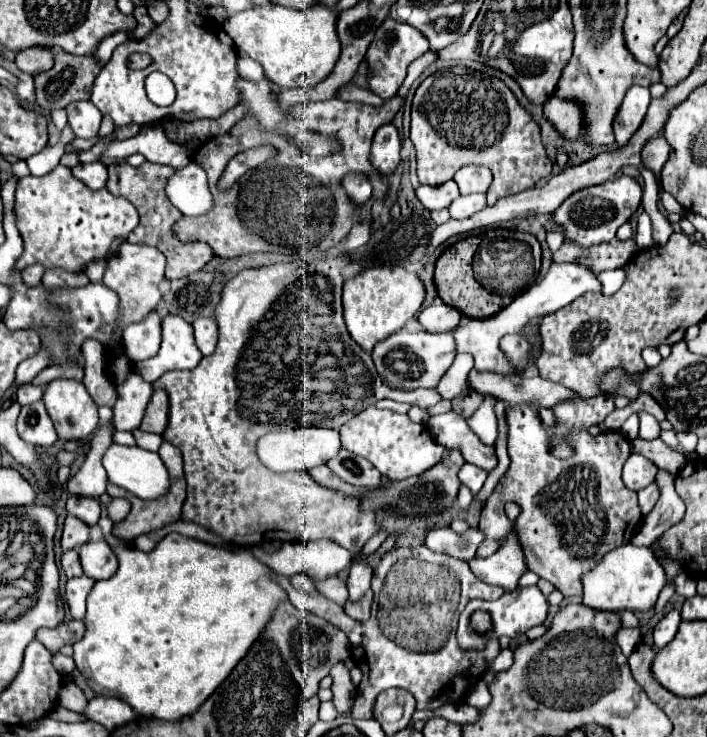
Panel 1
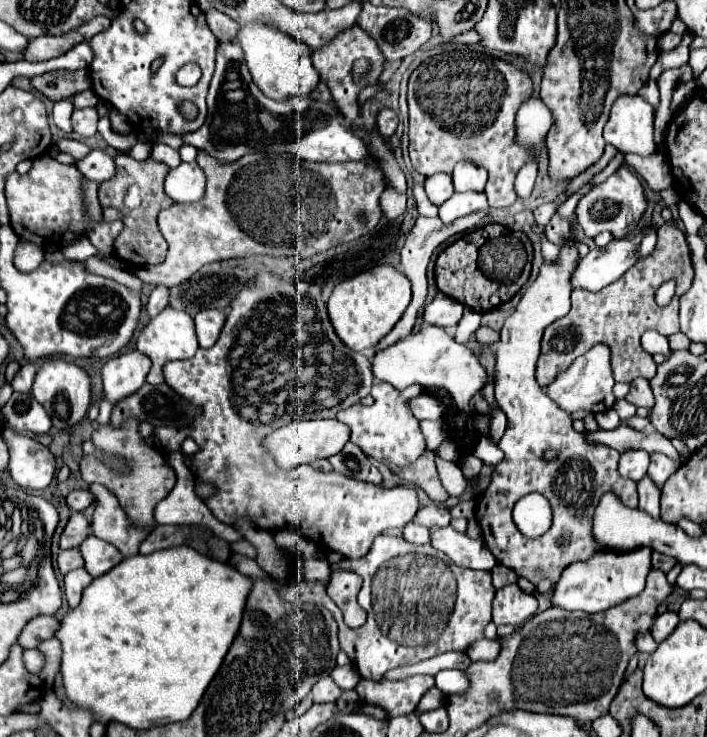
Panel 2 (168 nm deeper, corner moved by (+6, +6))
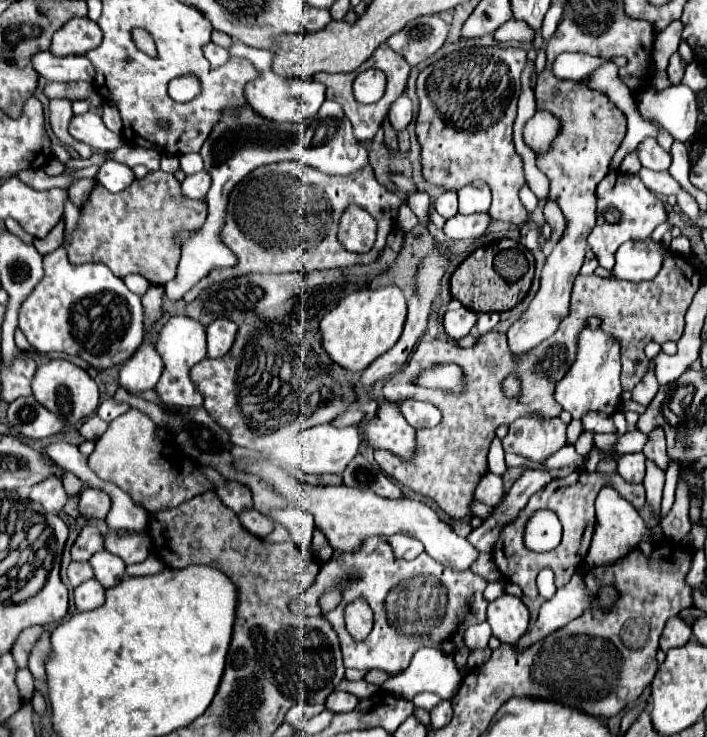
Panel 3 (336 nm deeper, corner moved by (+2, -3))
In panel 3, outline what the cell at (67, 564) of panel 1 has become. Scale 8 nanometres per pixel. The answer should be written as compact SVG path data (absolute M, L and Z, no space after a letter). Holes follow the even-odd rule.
M70 562L66 572L68 572L68 580L72 586L78 586L78 584L82 584L94 576L92 566L88 562Z

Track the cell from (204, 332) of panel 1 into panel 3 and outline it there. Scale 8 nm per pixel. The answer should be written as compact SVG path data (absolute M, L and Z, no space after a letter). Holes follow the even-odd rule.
M218 318L206 326L206 336L208 336L208 356L210 358L220 358L226 354L236 338L238 326L228 320L228 318Z

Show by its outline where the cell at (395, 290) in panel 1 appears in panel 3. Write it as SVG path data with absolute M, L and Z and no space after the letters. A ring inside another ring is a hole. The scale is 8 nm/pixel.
M398 286L356 290L342 298L340 304L320 320L322 346L330 358L334 358L334 362L340 362L340 366L346 366L346 370L360 372L398 342L406 322L406 310L406 298Z

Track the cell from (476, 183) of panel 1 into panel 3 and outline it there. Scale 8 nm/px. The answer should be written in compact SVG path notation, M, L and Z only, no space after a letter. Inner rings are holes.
M486 182L468 184L458 190L458 202L462 214L486 212L490 208L490 188Z

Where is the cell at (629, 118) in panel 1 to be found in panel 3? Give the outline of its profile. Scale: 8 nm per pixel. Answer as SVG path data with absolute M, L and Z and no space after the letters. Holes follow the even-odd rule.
M646 138L646 140L642 140L638 146L636 146L636 150L634 150L634 154L640 158L640 162L642 162L642 166L644 168L650 168L650 170L668 170L668 166L670 166L670 154L656 142L656 138Z

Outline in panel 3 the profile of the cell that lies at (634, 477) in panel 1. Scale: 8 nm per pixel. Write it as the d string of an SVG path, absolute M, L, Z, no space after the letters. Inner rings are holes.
M624 454L618 460L618 474L632 484L640 484L644 480L646 470L646 458L644 454Z

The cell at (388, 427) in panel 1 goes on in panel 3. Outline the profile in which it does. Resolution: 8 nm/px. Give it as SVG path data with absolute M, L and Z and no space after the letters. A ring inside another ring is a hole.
M378 398L378 410L376 416L368 422L356 424L362 434L366 444L374 448L386 448L394 456L410 462L414 458L416 450L416 430L406 422L398 406L386 398Z

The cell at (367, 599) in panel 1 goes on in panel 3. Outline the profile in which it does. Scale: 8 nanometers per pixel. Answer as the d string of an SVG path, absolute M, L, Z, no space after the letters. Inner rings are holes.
M362 598L352 600L350 606L346 606L344 620L346 620L346 630L356 640L364 640L372 630L372 610Z

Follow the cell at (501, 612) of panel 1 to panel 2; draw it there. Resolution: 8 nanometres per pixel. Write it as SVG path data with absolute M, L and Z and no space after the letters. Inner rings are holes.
M516 583L506 585L496 591L492 601L492 621L496 625L522 625L528 617L532 617L538 609L538 601L534 595L524 593Z

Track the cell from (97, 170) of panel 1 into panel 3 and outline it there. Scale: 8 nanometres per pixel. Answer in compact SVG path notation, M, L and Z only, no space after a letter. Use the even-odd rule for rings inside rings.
M106 160L96 174L96 182L102 184L104 188L108 188L110 192L124 190L132 180L134 180L132 170L126 164L120 164L114 160Z

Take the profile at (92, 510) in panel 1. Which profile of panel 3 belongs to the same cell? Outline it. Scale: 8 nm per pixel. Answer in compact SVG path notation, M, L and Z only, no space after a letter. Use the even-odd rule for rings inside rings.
M86 488L80 494L78 512L84 518L106 518L110 506L112 506L112 502L110 502L110 496L106 492L96 490L96 488Z

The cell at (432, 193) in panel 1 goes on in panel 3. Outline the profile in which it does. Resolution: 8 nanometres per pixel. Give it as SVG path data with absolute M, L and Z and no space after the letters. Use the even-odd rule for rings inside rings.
M444 192L434 200L434 208L440 216L444 216L446 220L458 214L458 200L456 200L456 192Z

